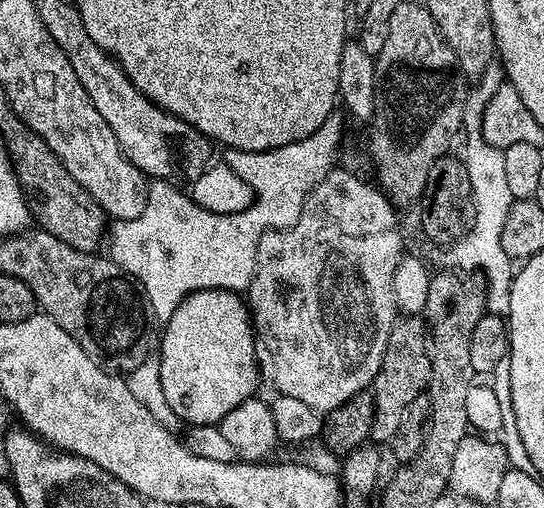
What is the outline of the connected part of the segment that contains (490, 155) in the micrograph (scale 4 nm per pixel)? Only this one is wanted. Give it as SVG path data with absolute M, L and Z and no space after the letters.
M480 112L466 114L463 131L464 134L474 135L474 139L465 147L463 162L467 169L467 177L471 177L471 193L475 197L475 221L472 229L459 242L444 248L444 266L461 273L480 273L485 286L486 308L494 315L504 316L509 310L509 286L513 283L515 263L507 257L507 253L503 253L501 233L503 221L507 219L507 213L515 201L511 197L511 189L507 189L507 172L503 166L502 148L477 137L481 134Z

